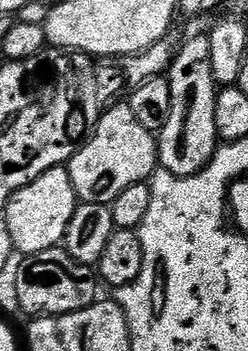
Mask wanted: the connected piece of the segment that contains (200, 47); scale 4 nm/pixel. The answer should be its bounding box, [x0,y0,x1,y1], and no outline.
[158,35,218,176]

